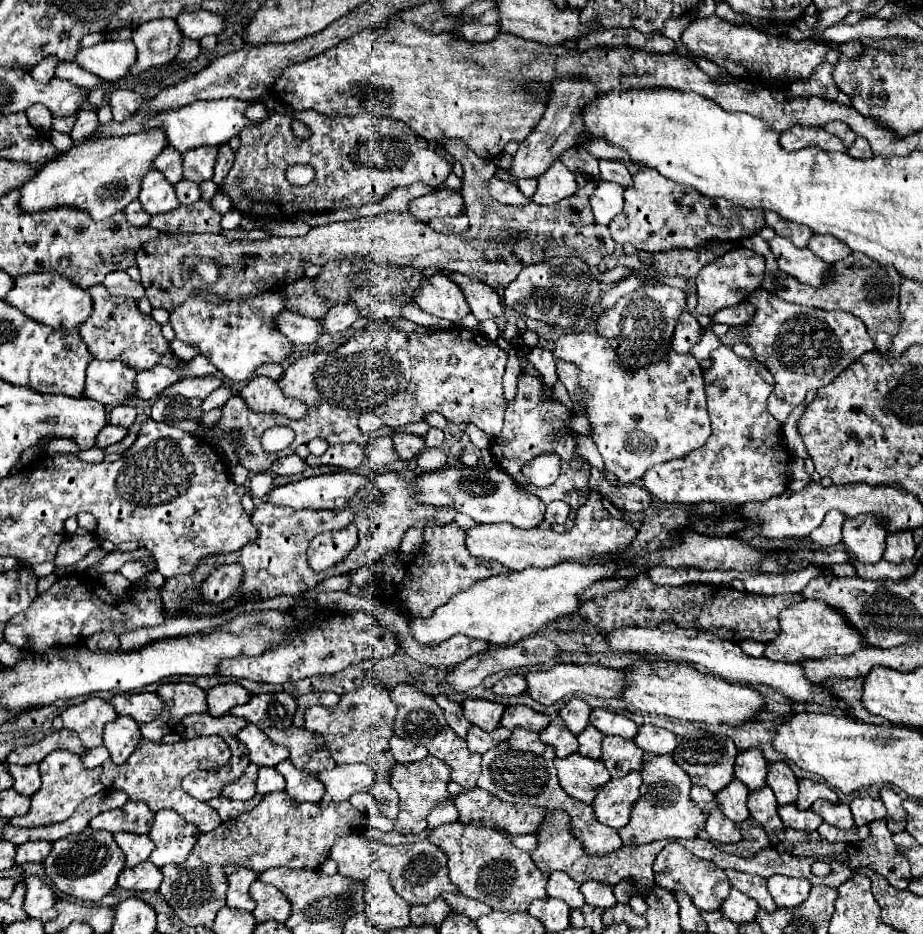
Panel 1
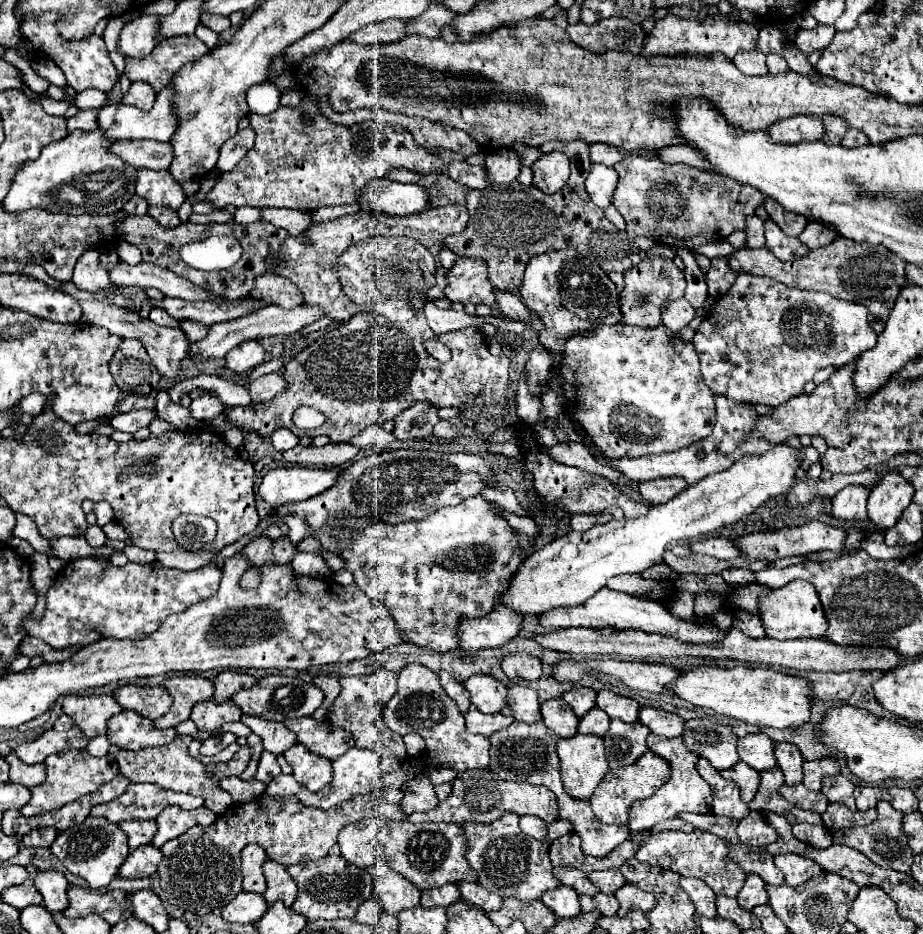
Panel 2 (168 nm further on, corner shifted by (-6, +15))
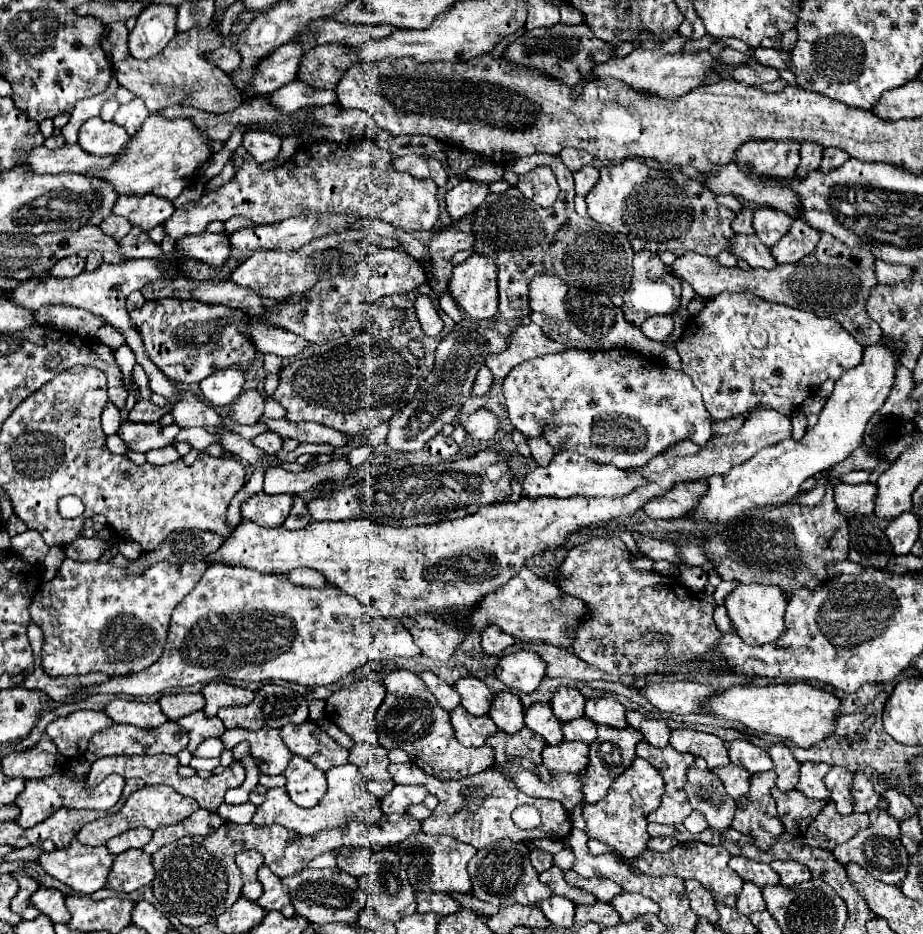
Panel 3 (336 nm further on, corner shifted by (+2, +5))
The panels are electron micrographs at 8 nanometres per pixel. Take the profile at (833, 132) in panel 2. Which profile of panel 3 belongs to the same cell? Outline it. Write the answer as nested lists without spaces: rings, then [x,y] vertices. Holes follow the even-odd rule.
[[[804,142],[800,146],[800,164],[796,170],[796,178],[806,178],[806,174],[810,170],[816,170],[820,166],[820,158],[822,158],[822,150],[818,144],[812,142]]]

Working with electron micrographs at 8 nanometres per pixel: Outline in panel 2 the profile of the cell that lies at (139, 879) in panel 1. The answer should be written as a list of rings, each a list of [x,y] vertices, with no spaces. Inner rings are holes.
[[[152,844],[140,846],[128,854],[124,864],[120,866],[122,878],[146,878],[156,874],[156,866],[162,860],[162,852],[156,850]]]

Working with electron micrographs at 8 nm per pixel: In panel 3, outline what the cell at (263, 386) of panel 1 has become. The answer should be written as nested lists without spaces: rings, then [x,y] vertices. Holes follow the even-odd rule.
[[[246,390],[232,404],[230,420],[238,424],[256,424],[264,414],[264,398],[258,390]]]

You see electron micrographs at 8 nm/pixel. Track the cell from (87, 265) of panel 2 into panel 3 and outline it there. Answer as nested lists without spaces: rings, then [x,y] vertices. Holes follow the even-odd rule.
[[[74,254],[74,256],[68,256],[68,258],[62,258],[54,264],[54,268],[50,270],[52,276],[56,278],[64,278],[64,276],[76,276],[84,270],[84,264],[86,264],[86,254]]]

